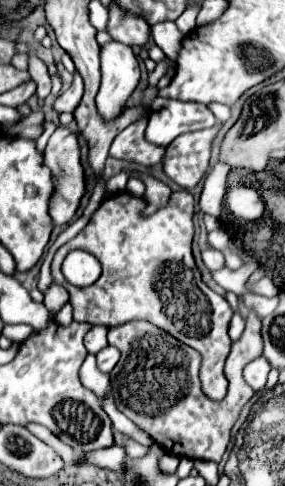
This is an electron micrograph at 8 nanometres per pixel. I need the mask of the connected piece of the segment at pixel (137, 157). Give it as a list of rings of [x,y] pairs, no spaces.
[[[144,114],[140,120],[132,122],[128,128],[124,128],[114,138],[110,156],[118,158],[118,160],[128,160],[128,162],[134,162],[140,166],[154,166],[154,164],[162,162],[166,150],[162,146],[154,146],[154,144],[146,142],[146,138],[144,138],[146,124],[148,124],[148,114]]]

